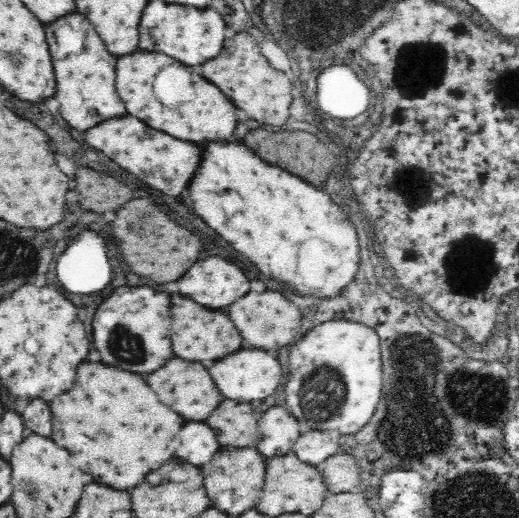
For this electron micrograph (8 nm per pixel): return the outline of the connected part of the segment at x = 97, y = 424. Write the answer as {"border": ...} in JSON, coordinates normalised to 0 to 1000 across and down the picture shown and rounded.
{"border":[[[162,701],[146,751],[108,766],[96,793],[108,859],[131,867],[139,894],[177,917],[185,932],[231,948],[270,940],[285,913],[320,898],[351,859],[347,832],[362,817],[308,778],[274,724],[197,701]]]}

